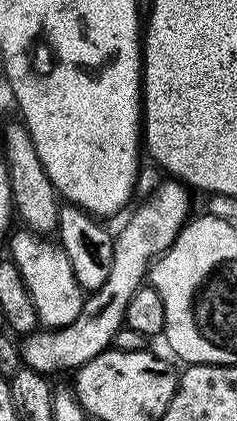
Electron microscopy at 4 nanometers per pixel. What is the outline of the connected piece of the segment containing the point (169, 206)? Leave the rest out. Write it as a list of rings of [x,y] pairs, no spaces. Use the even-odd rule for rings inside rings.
[[[163,180],[155,191],[145,198],[144,206],[130,212],[125,228],[114,237],[113,264],[109,276],[101,288],[90,291],[84,297],[77,320],[68,326],[39,328],[36,334],[22,339],[23,366],[44,376],[55,376],[58,370],[74,371],[96,358],[112,345],[115,333],[125,326],[123,317],[129,300],[142,288],[149,278],[151,263],[160,258],[177,240],[177,236],[192,217],[192,191],[178,180]]]

